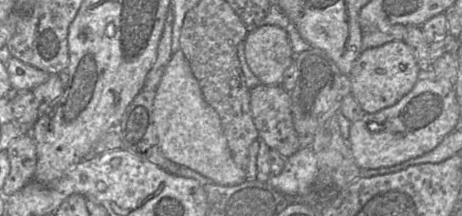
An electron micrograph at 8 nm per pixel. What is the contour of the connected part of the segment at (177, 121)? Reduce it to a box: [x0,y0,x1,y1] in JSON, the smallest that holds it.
[153,50,247,186]

